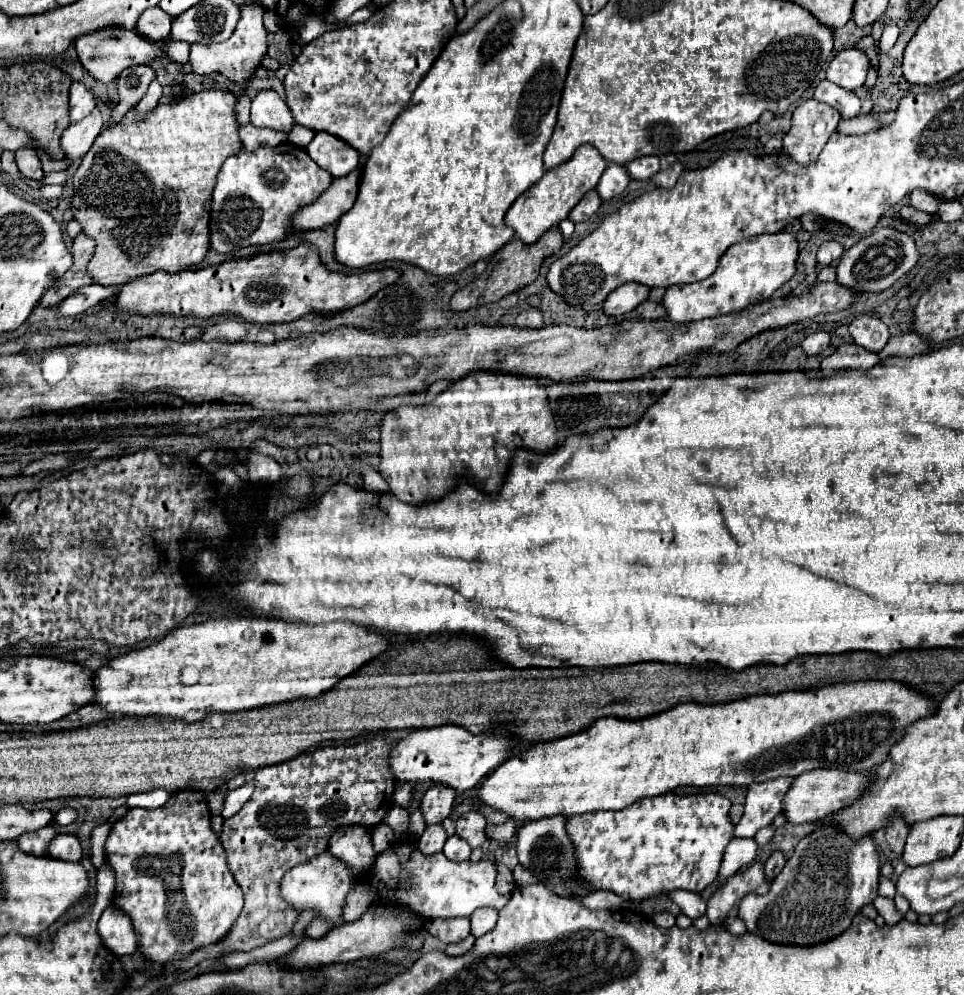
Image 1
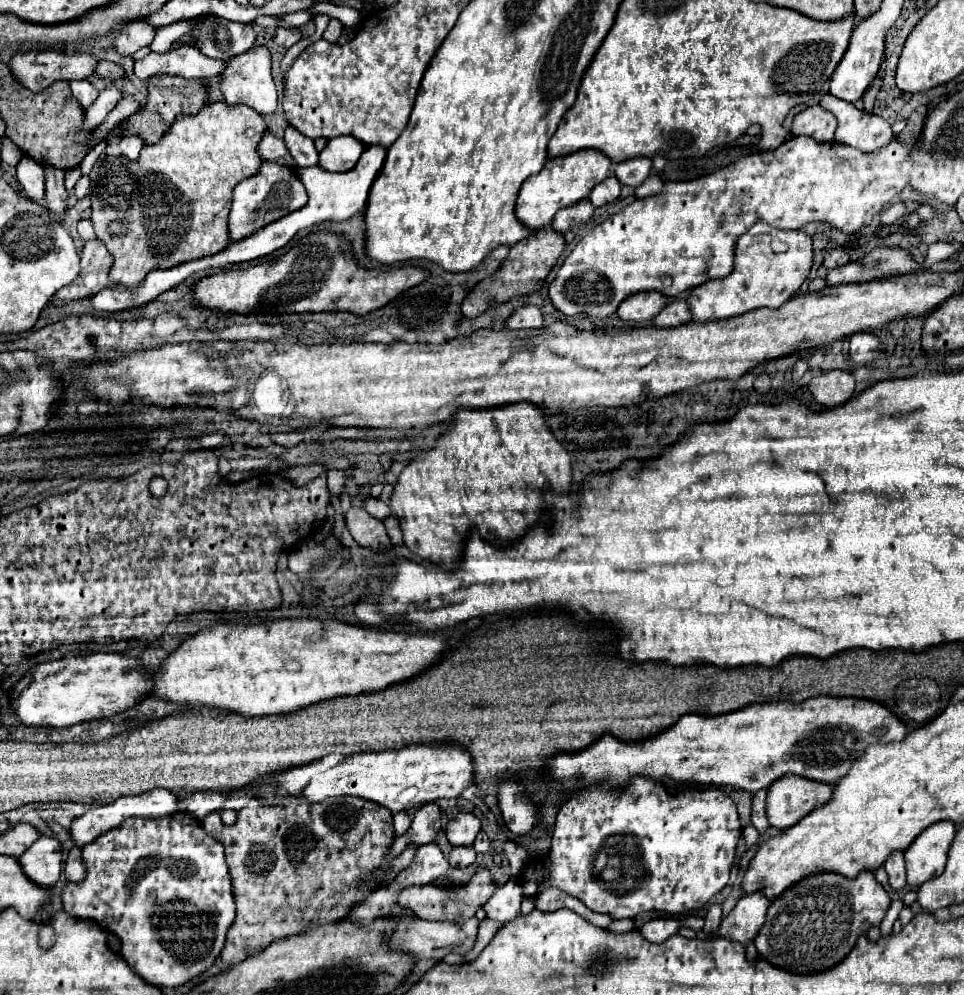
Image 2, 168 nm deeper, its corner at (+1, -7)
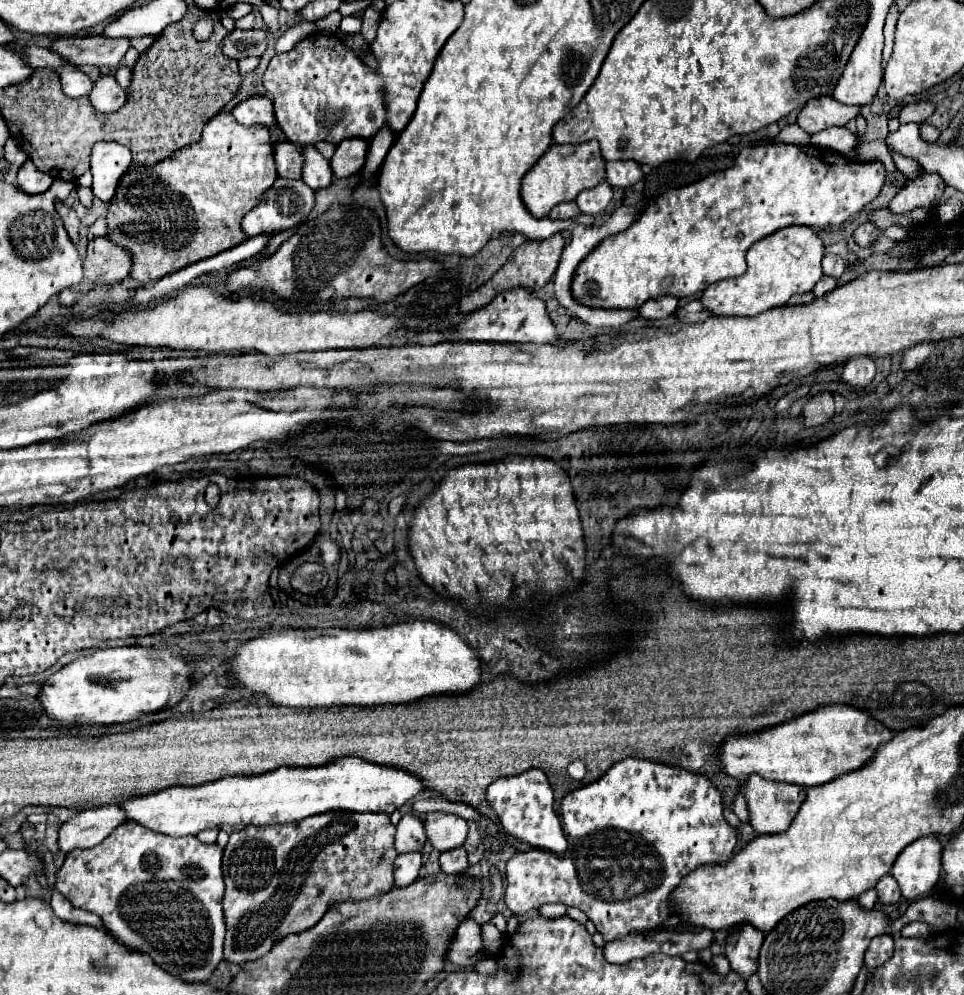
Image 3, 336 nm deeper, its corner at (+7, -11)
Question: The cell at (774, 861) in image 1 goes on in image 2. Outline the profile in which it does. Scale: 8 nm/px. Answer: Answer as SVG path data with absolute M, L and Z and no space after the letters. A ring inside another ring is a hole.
M763 890L745 894L737 902L733 912L721 920L717 934L747 944L749 940L753 940L753 934L757 934L757 926L765 922L767 906L769 906L769 898L763 894Z

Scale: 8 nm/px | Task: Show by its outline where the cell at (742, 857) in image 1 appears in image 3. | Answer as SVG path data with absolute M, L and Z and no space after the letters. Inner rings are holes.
M715 956L713 960L711 960L711 966L713 966L713 972L715 974L719 974L721 978L725 978L727 974L729 974L729 960L725 958L725 956Z

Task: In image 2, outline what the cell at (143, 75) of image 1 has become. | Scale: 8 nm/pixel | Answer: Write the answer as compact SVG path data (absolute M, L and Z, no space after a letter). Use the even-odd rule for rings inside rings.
M103 60L103 64L97 66L97 76L107 78L111 82L119 82L119 80L125 80L125 70L119 64L115 64L115 62Z

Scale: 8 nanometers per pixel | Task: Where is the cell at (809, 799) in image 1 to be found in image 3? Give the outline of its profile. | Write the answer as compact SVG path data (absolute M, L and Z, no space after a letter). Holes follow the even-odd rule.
M757 774L747 778L743 784L743 794L747 800L747 810L749 810L749 824L757 834L773 834L773 832L783 832L789 828L791 820L795 818L799 806L803 804L805 798L805 788L797 784L787 784L787 782L775 782L775 780L765 780Z

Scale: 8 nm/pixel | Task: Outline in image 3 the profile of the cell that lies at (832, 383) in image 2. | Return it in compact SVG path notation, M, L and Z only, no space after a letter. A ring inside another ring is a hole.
M829 392L817 394L815 398L811 398L803 406L803 418L805 418L807 428L813 428L813 426L827 422L833 414L835 414L835 402L833 402L833 396Z

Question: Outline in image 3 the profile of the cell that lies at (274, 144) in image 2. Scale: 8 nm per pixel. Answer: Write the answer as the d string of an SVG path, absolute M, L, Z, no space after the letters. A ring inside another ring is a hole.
M283 142L275 146L275 162L277 162L277 172L283 178L293 178L299 180L303 172L303 154L301 146L295 146L291 142Z

